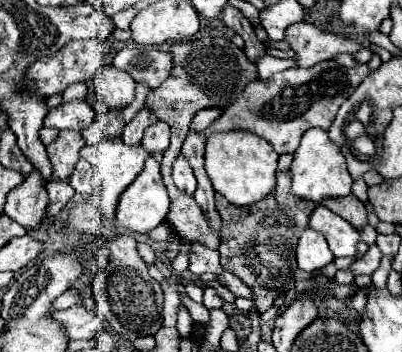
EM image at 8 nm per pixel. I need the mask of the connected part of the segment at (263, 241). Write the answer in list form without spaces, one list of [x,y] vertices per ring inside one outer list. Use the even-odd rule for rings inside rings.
[[[289,171],[277,173],[277,187],[269,197],[251,207],[235,207],[227,203],[221,195],[215,195],[215,205],[221,215],[221,265],[241,277],[243,283],[255,293],[255,307],[259,313],[265,313],[279,295],[291,289],[295,281],[297,261],[295,247],[301,233],[309,227],[309,217],[315,205],[309,201],[297,201],[291,197],[291,177]]]

